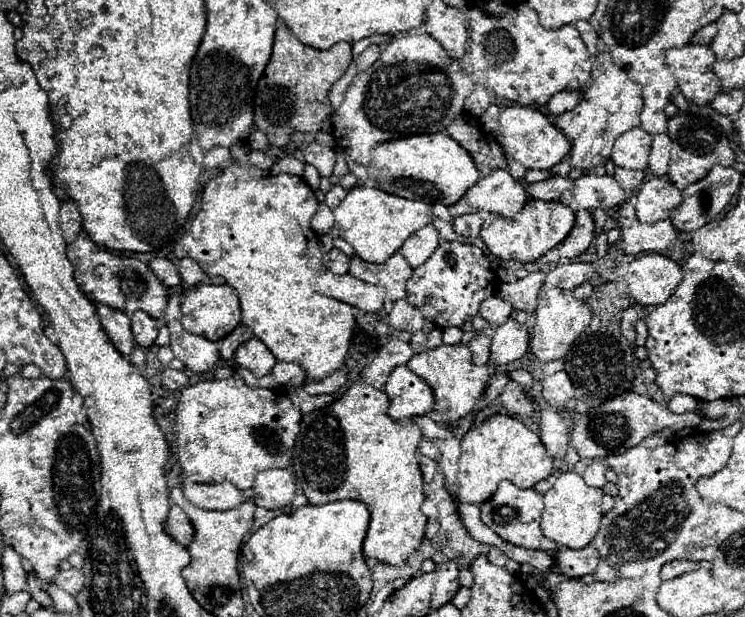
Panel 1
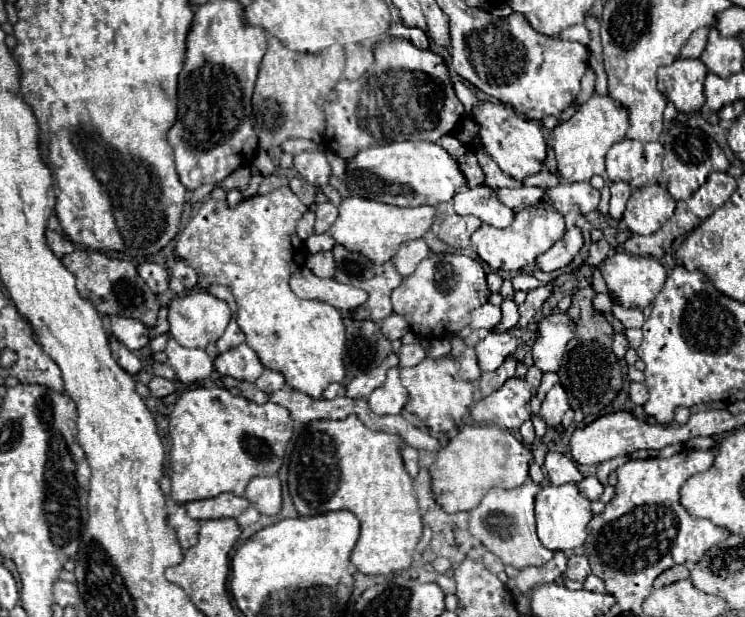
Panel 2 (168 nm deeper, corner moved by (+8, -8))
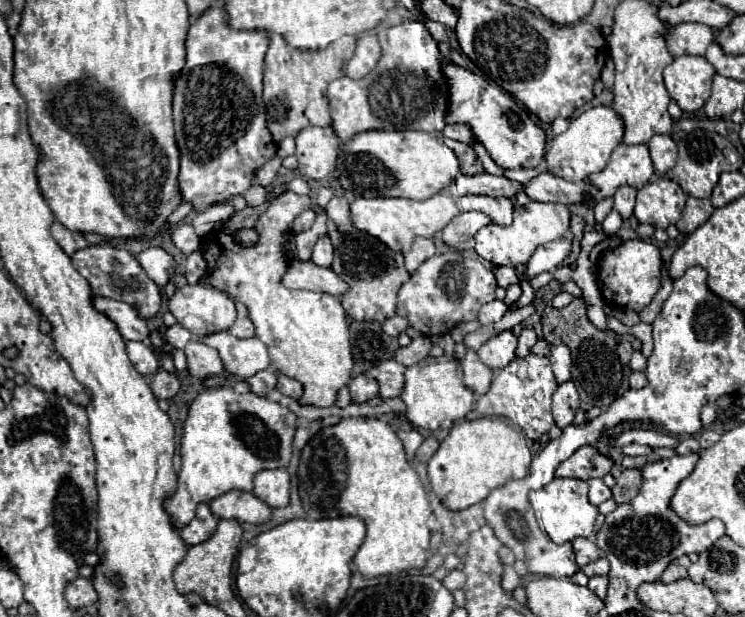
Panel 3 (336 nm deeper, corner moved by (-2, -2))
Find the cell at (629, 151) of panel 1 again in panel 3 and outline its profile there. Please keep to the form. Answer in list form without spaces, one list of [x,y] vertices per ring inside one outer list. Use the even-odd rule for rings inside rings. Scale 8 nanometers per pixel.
[[[620,143],[612,151],[608,165],[602,171],[592,173],[588,177],[588,183],[592,187],[596,187],[598,195],[596,195],[594,203],[590,203],[590,199],[586,197],[586,205],[590,209],[594,209],[598,201],[612,197],[614,191],[622,185],[642,189],[650,181],[652,175],[654,175],[654,167],[652,167],[648,147],[646,145],[624,145],[624,143]]]

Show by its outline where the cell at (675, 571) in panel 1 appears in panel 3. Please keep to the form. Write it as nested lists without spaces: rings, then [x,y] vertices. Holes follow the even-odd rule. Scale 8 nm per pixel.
[[[678,557],[678,559],[674,559],[674,561],[666,567],[666,571],[662,573],[660,581],[662,581],[662,583],[674,583],[674,581],[678,581],[678,579],[684,579],[688,567],[690,567],[690,559],[688,559],[688,557]]]

